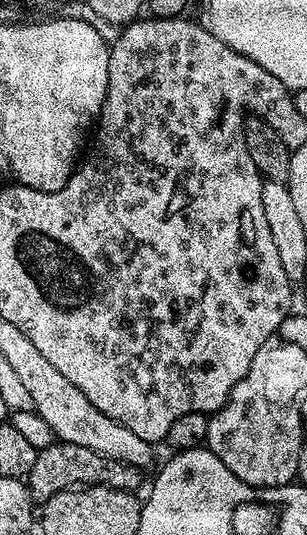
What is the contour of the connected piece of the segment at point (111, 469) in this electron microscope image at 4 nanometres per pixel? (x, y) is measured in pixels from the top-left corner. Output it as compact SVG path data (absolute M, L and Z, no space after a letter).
M53 442L48 448L37 451L36 461L32 469L28 471L26 483L33 501L43 502L54 498L54 494L65 492L68 488L81 486L117 488L123 492L135 493L136 487L140 484L140 476L142 476L141 469L130 466L126 462L118 462L114 458L106 458L98 454L98 450Z

